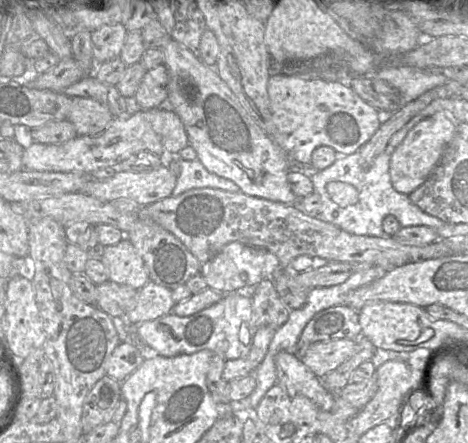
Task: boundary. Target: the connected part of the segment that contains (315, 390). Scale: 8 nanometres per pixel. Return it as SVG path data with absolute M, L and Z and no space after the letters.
M281 351L275 357L277 383L289 396L305 396L322 411L334 405L334 393L329 391L295 353Z

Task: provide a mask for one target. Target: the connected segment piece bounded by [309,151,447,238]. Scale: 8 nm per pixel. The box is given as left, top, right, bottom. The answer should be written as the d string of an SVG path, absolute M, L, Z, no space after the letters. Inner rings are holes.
M359 151L350 154L335 154L335 160L321 171L310 171L309 181L312 190L320 198L320 211L317 218L327 223L332 223L340 229L361 236L385 238L381 224L385 216L393 216L401 227L427 226L437 229L447 223L428 215L411 204L405 195L393 193L386 184L386 170L389 160L387 153L377 156L368 169L363 169L359 164ZM330 182L344 182L354 186L357 190L357 202L347 207L338 207L329 197L326 186Z

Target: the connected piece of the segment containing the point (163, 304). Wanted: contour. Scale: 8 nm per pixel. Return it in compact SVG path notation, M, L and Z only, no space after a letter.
M148 281L137 290L136 305L124 318L129 325L135 325L169 314L174 305L170 289Z

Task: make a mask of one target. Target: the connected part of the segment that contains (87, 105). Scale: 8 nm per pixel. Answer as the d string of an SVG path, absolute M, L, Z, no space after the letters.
M78 96L71 98L67 120L74 126L77 136L96 134L114 119L108 108L96 100Z

